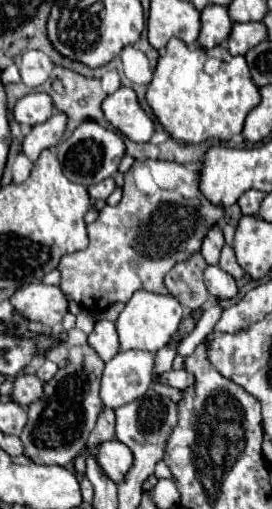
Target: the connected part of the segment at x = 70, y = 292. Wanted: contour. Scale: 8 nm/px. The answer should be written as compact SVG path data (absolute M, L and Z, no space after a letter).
M142 161L144 165L152 167L156 175L156 183L160 189L154 195L142 193L132 177L132 169L124 175L124 187L122 187L122 201L116 207L106 205L94 223L88 225L90 245L84 251L76 251L72 255L64 255L60 259L58 271L62 275L60 289L68 301L80 303L86 311L104 311L114 303L128 303L134 291L146 289L152 293L168 293L164 289L164 275L180 261L190 259L196 249L200 249L206 233L224 217L222 205L212 205L200 191L200 173L190 171L180 163L172 161Z

